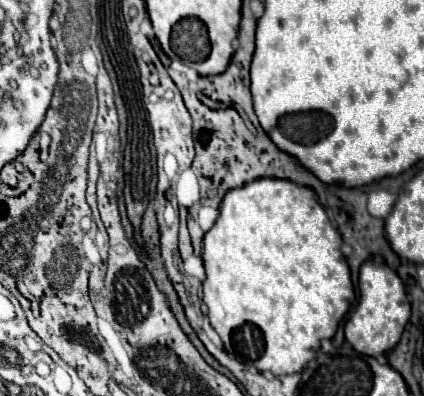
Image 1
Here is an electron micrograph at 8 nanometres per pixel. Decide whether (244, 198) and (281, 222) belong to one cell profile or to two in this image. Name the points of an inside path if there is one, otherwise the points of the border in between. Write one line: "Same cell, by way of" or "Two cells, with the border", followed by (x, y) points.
Same cell, by way of (270, 223)

